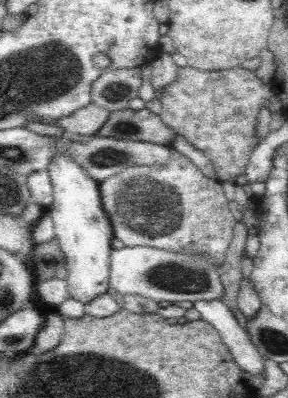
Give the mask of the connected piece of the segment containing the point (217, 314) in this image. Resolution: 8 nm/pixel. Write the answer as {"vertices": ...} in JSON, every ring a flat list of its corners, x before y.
{"vertices":[[196,300,193,307,200,312,202,320,210,323,220,333,242,372,250,372,252,375,264,373,265,357,258,352,249,333,238,322,239,317,230,312,230,307,224,301]]}

